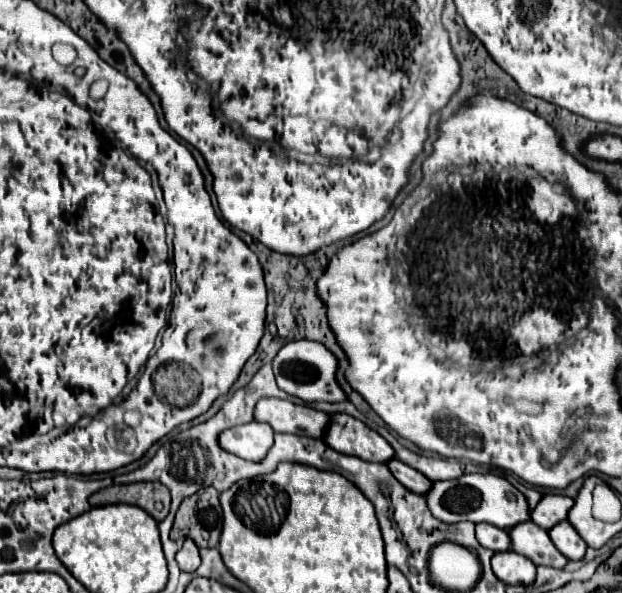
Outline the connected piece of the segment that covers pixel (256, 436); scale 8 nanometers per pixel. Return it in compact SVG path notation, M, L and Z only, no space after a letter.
M251 421L233 429L227 429L219 435L219 447L233 455L239 455L247 461L261 461L263 455L271 449L273 431L267 423Z

